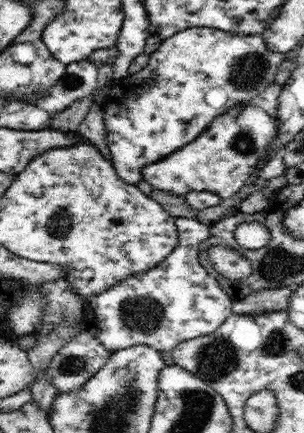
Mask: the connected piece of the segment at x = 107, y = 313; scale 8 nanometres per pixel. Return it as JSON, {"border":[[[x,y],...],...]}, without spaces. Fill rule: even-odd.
{"border":[[[176,218],[179,237],[175,249],[153,269],[127,276],[117,285],[84,298],[84,314],[79,323],[82,329],[93,332],[105,349],[110,350],[111,353],[135,345],[147,345],[166,354],[179,343],[213,333],[232,314],[233,298],[227,296],[227,293],[219,286],[220,282],[211,277],[199,263],[197,254],[199,245],[209,237],[210,226],[197,219]]]}

